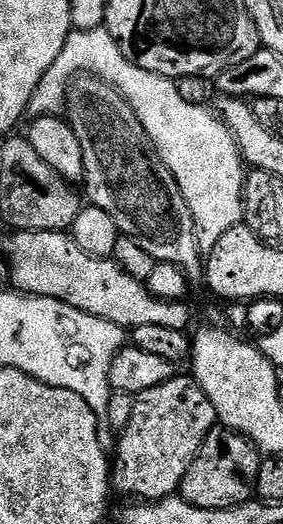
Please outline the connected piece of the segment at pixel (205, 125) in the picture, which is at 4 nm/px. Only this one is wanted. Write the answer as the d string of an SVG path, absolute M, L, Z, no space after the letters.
M105 26L90 28L89 30L73 30L69 38L65 38L65 46L61 46L61 54L57 54L53 66L45 70L45 78L37 82L37 90L33 90L33 98L29 98L27 116L57 116L67 106L67 86L72 79L80 74L96 76L98 80L104 80L111 87L115 88L129 102L133 114L141 122L151 147L161 158L161 162L173 174L185 202L189 206L189 214L193 214L193 226L197 234L197 246L200 253L210 254L213 246L221 242L221 237L229 234L229 230L240 227L244 223L243 218L243 181L245 179L245 165L243 157L239 155L228 131L223 127L220 117L214 111L202 108L191 100L186 100L179 93L180 85L170 80L167 76L153 74L149 70L141 70L113 42L113 34Z

